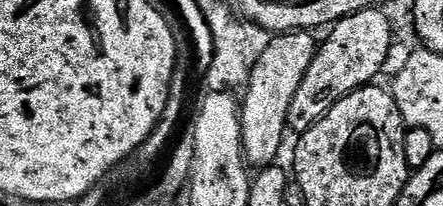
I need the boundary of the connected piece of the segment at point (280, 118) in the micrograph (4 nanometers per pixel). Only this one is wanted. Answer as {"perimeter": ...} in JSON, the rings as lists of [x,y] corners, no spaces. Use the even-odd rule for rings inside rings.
{"perimeter":[[[288,30],[274,35],[269,48],[262,53],[248,76],[245,89],[241,94],[241,140],[243,156],[248,167],[262,168],[278,163],[279,153],[283,150],[283,141],[289,137],[287,117],[289,104],[293,104],[293,96],[297,96],[297,88],[301,88],[301,80],[305,80],[305,72],[309,72],[309,64],[313,64],[313,56],[317,49],[317,38],[306,30]]]}

